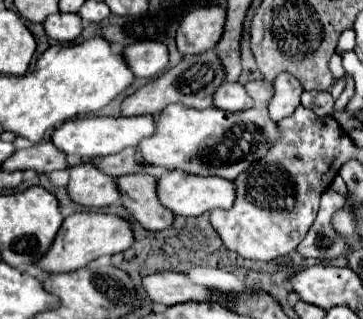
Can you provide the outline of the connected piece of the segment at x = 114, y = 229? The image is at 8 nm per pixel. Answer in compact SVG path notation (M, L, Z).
M83 211L83 213L73 213L69 215L61 229L57 231L53 245L47 249L47 253L33 263L33 267L47 271L47 273L69 273L75 269L85 267L89 261L101 257L101 255L115 255L133 245L133 231L129 221L115 217L115 215L105 215L105 213L95 213L95 211Z

